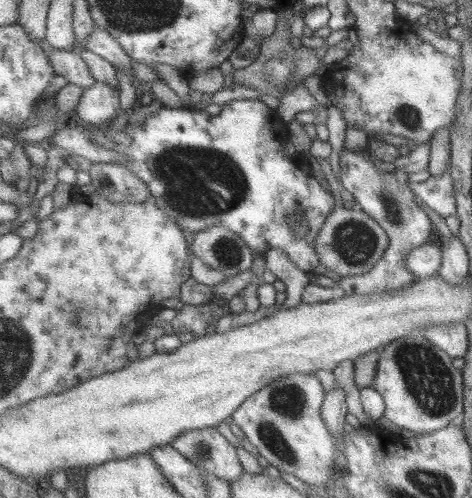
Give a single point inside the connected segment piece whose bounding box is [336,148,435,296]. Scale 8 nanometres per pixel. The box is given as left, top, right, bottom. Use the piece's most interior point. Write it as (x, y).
(388, 197)

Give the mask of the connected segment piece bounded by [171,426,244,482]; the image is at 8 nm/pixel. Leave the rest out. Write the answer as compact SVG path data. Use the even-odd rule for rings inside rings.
M217 427L189 430L172 442L175 449L191 459L204 472L235 482L243 476L243 466L233 446Z

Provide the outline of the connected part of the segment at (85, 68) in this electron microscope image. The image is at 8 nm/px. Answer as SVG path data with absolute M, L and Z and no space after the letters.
M51 48L50 61L56 70L57 75L61 75L69 83L77 84L82 88L90 88L96 84L89 65L82 57L79 49L61 50Z

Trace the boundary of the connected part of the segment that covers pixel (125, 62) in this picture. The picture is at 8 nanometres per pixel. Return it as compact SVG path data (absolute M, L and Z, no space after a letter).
M96 26L84 46L111 61L115 68L122 70L123 73L133 76L131 64L133 64L134 58L123 48L119 40L103 27Z

